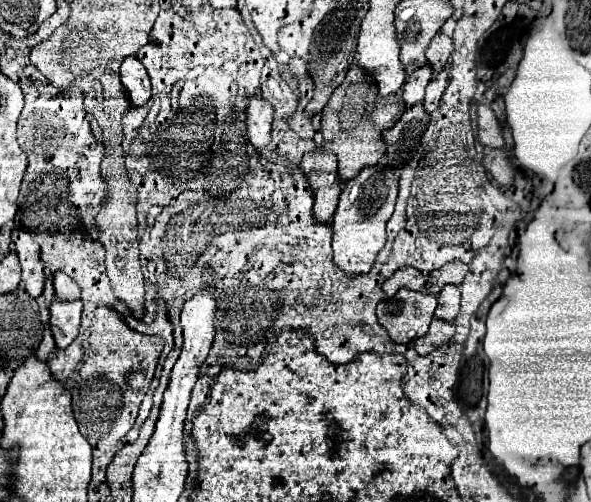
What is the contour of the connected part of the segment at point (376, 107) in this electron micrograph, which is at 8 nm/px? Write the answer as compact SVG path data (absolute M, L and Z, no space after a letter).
M357 63L351 65L345 81L337 87L327 107L323 109L319 129L323 135L323 149L337 155L341 183L351 181L351 177L357 177L363 167L375 165L383 157L381 131L391 129L403 111L405 105L401 103L399 95L379 99L373 79L369 79L369 75L365 75Z

